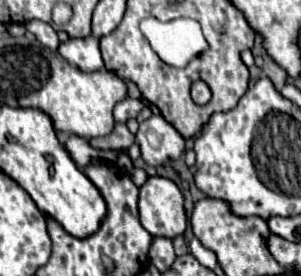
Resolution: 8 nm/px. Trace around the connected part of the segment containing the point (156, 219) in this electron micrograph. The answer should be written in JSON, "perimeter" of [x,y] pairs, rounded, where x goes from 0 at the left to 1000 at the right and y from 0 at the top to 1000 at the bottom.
{"perimeter":[[[495,638],[462,681],[462,797],[508,855],[575,862],[621,826],[608,710],[575,652]]]}

